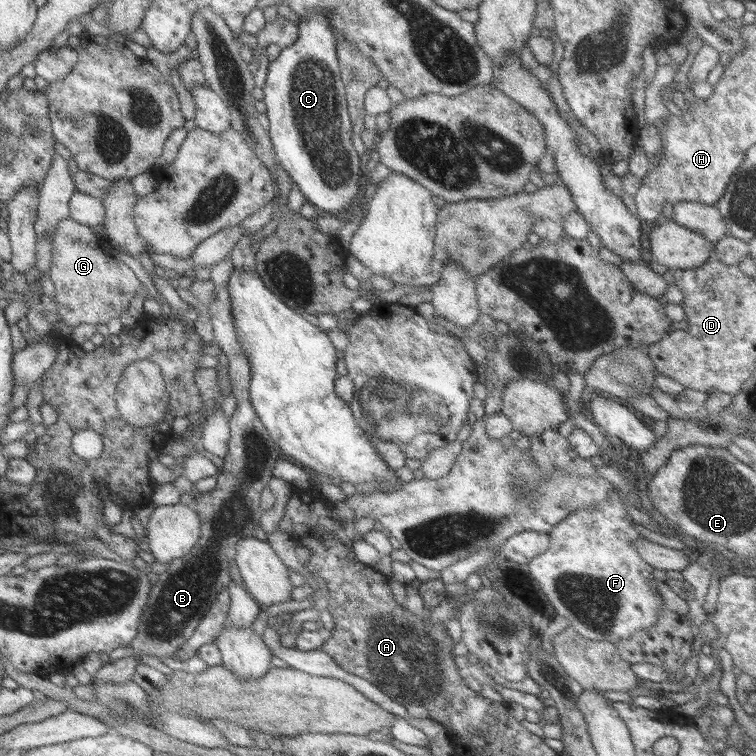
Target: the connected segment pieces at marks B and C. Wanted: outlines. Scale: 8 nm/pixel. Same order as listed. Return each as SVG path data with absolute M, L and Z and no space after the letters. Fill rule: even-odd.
M227 256L209 269L208 280L215 288L215 299L207 303L207 318L211 320L212 327L212 344L227 356L230 393L235 398L235 408L227 421L230 434L227 453L215 475L215 489L202 492L188 504L199 517L199 539L190 552L177 560L171 560L166 565L167 569L158 574L157 582L152 585L135 636L127 646L136 655L158 659L167 657L174 660L174 653L189 638L199 619L208 613L217 594L228 586L228 565L230 561L234 561L236 545L242 539L250 538L253 529L258 526L262 514L259 507L261 491L271 480L270 472L275 461L281 458L280 450L255 416L249 402L247 385L251 372L249 363L234 336L229 294L226 291L226 282L233 268L231 258Z
M311 14L299 19L296 40L289 47L281 49L279 56L269 62L263 99L265 115L269 121L268 137L273 147L275 160L285 170L294 186L300 191L305 201L315 209L319 208L327 214L339 214L349 210L359 192L360 157L351 142L351 124L346 112L344 89L339 79L336 60L335 33L327 24L325 16Z

